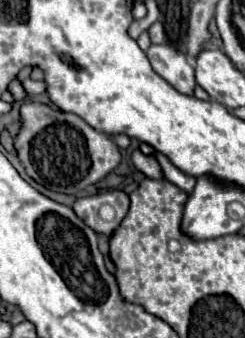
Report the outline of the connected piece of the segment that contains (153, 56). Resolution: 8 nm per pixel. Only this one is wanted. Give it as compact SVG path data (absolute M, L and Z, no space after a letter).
M152 44L146 50L146 56L154 68L156 74L160 74L168 84L172 84L180 94L192 96L194 94L194 68L186 60L182 52L178 52L174 46L156 46Z

